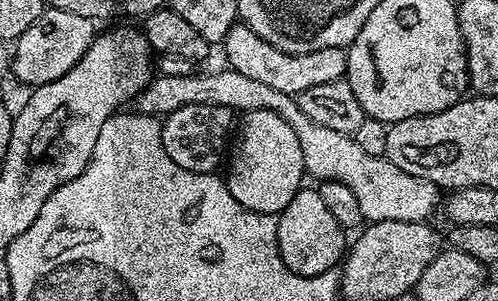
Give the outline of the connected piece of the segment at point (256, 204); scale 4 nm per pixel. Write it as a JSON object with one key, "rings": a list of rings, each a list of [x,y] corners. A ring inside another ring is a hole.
{"rings":[[[250,111],[239,114],[240,126],[234,129],[234,140],[230,145],[232,162],[228,165],[226,180],[228,193],[242,203],[244,209],[255,213],[279,215],[286,203],[302,187],[305,180],[302,163],[302,143],[294,135],[294,127],[274,111]]]}

